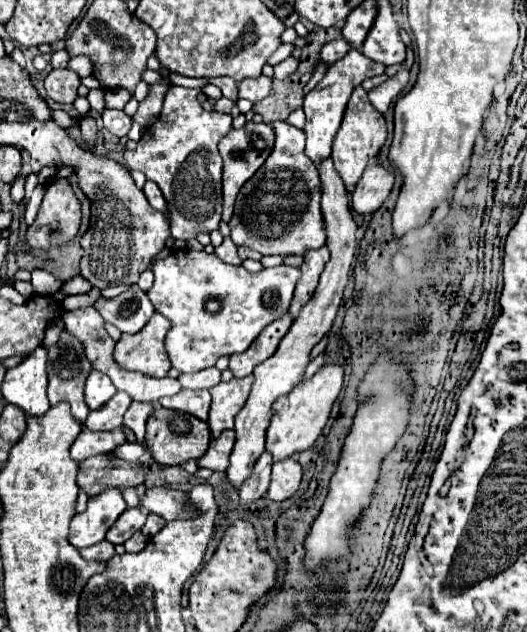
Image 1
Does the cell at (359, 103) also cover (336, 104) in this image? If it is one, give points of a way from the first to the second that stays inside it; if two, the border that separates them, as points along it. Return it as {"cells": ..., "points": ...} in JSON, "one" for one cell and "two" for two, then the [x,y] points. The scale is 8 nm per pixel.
{"cells":"two","points":[[331,156],[332,146],[343,122],[349,99],[355,87],[362,86]]}

